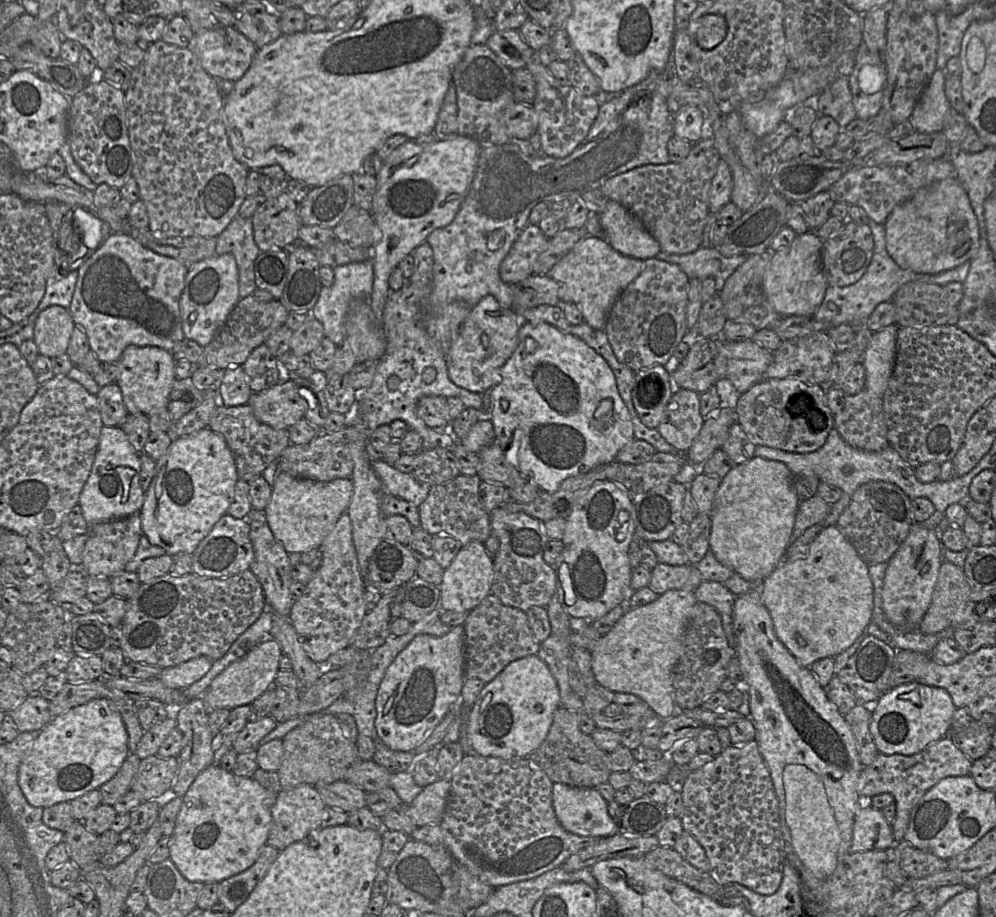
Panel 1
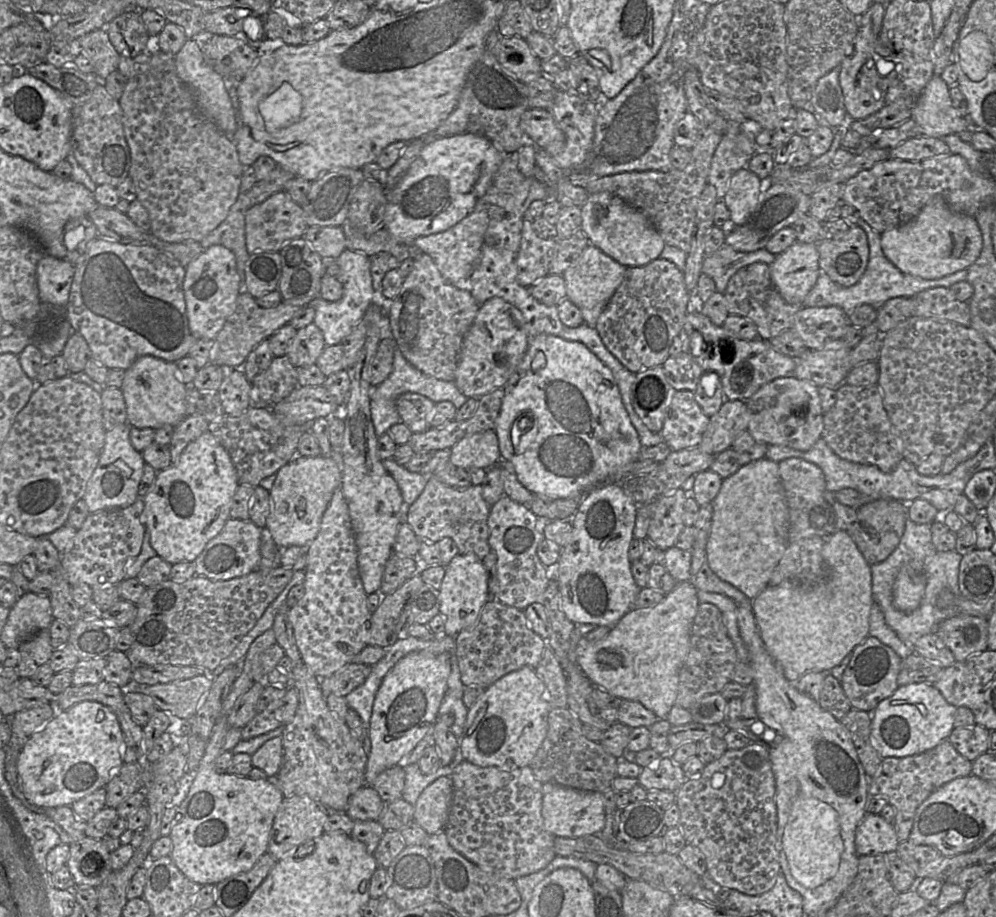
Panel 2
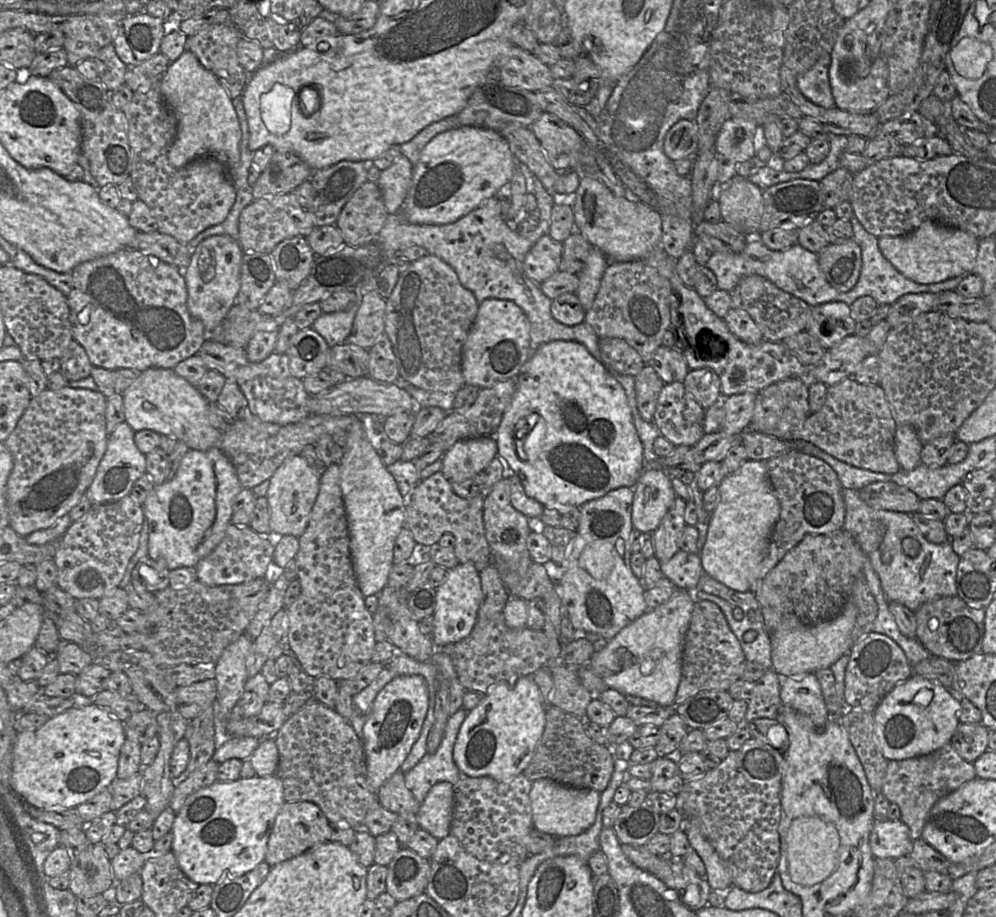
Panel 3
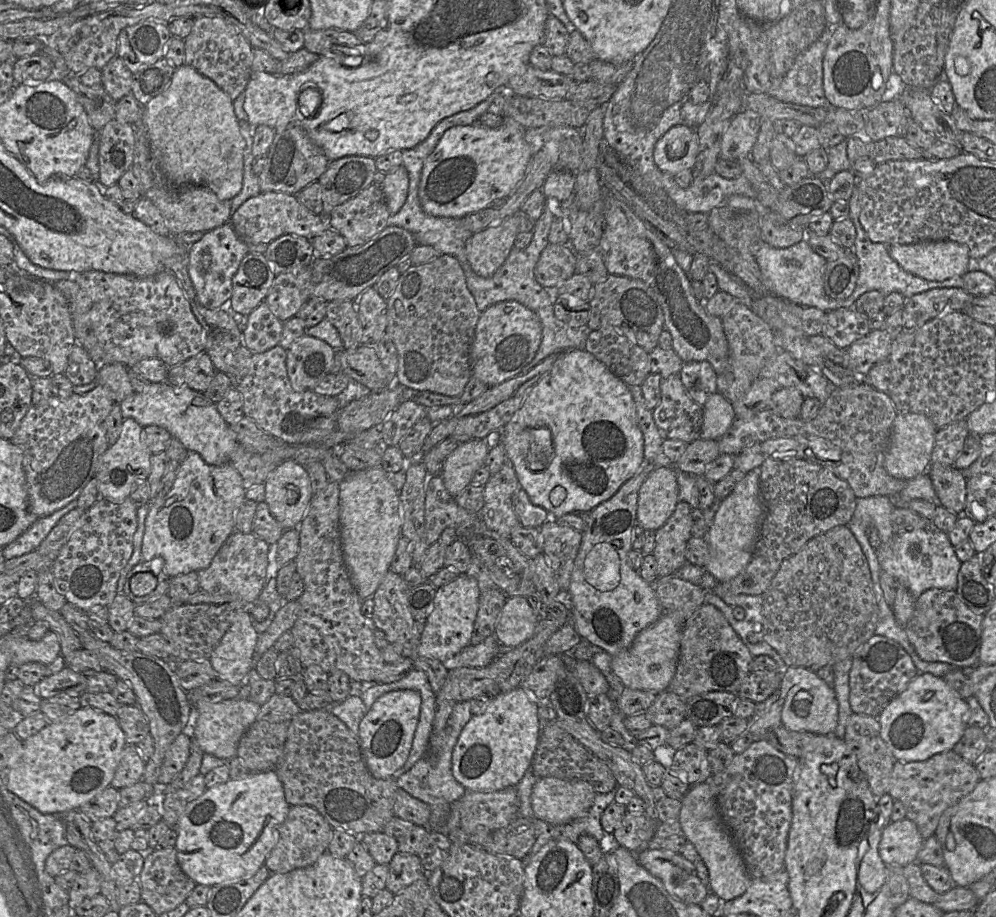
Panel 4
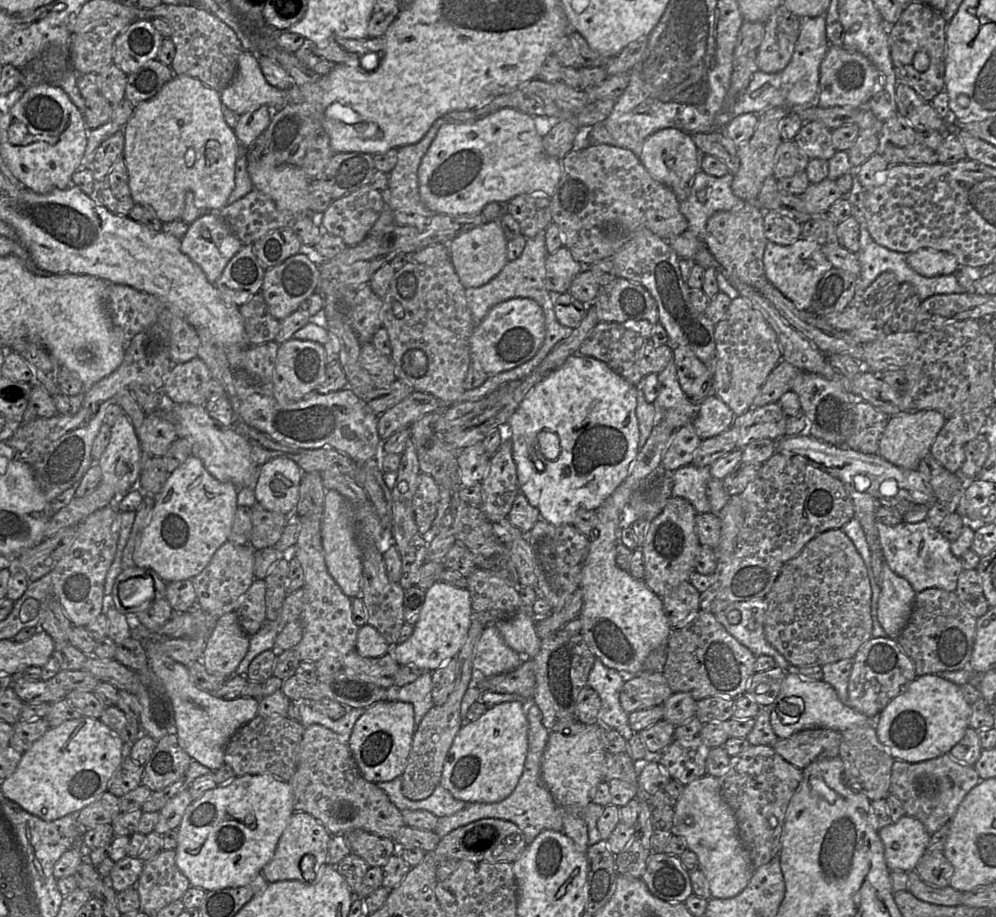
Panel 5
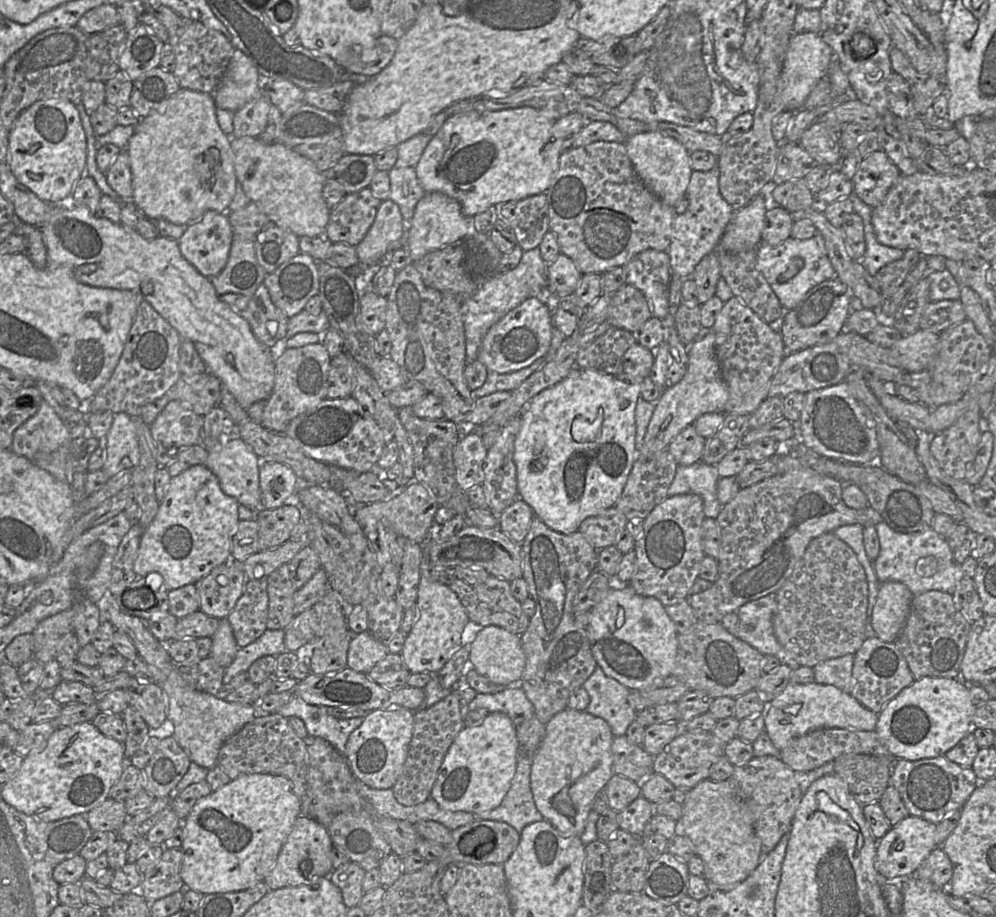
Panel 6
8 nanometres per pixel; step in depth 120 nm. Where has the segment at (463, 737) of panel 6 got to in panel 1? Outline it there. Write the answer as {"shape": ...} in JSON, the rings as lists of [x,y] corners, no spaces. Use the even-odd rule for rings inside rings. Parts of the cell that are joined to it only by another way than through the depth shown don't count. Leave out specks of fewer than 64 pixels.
{"shape":[[[538,655],[512,661],[484,686],[468,710],[467,733],[474,753],[505,760],[528,757],[546,738],[559,707],[557,681]]]}

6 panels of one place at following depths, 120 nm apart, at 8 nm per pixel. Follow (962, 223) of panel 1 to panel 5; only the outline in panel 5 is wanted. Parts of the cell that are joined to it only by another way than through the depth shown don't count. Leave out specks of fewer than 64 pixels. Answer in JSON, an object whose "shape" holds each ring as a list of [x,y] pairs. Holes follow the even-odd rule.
{"shape":[[[921,248],[907,254],[907,263],[914,271],[926,277],[953,274],[959,268],[953,254],[931,248]]]}

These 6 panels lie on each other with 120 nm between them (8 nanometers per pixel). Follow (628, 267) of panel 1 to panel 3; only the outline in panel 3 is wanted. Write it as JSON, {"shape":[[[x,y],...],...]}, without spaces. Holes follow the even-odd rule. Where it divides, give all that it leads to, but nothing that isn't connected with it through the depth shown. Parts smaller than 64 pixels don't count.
{"shape":[[[592,246],[583,270],[578,273],[580,284],[575,293],[586,312],[593,305],[609,263],[607,256],[599,248]]]}

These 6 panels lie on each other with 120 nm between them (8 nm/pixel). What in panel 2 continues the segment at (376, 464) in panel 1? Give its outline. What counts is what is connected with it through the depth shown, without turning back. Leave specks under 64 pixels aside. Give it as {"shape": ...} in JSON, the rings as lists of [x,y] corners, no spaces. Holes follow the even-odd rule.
{"shape":[[[385,459],[382,464],[386,471],[396,481],[404,502],[411,505],[423,492],[429,477],[420,472],[410,472],[404,466],[392,459]]]}

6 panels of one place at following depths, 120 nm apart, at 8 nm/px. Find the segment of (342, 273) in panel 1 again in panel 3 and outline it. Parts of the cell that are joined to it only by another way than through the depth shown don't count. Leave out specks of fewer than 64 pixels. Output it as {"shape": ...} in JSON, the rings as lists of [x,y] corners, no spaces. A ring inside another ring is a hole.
{"shape":[[[357,301],[345,311],[322,313],[311,328],[325,339],[330,348],[343,344],[352,330],[358,305]]]}

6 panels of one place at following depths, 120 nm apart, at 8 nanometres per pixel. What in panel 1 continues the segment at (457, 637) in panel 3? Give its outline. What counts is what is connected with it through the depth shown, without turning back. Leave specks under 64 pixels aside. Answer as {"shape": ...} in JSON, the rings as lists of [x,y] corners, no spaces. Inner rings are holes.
{"shape":[[[472,541],[464,546],[444,570],[443,579],[438,586],[440,590],[439,605],[445,611],[470,612],[475,609],[489,594],[493,580],[494,560],[488,555],[485,545]]]}

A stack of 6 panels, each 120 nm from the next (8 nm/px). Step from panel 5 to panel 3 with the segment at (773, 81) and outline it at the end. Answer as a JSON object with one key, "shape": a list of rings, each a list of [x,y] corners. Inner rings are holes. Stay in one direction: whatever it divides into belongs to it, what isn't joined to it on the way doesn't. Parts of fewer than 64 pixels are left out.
{"shape":[[[826,53],[808,71],[796,78],[801,93],[814,104],[826,109],[836,107],[829,82],[830,63],[830,54]]]}

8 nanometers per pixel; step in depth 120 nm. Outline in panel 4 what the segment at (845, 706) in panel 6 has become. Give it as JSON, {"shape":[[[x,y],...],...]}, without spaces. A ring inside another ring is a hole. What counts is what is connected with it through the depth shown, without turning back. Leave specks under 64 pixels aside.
{"shape":[[[808,668],[783,669],[779,702],[782,725],[790,731],[833,734],[838,724],[838,702],[834,689]]]}

